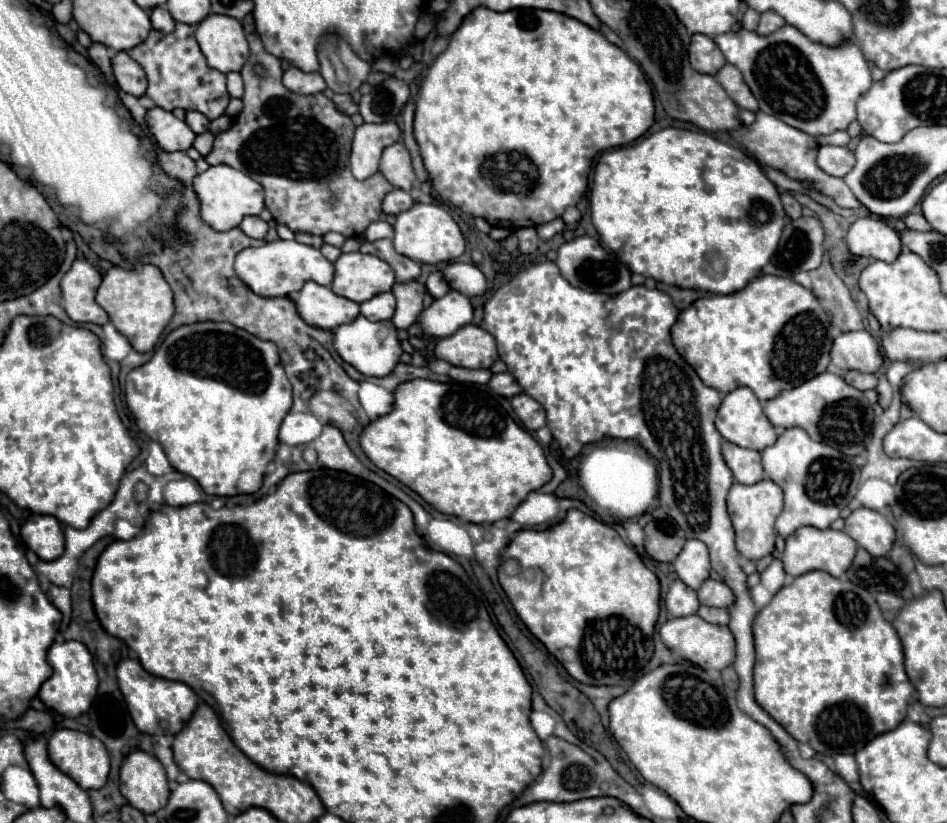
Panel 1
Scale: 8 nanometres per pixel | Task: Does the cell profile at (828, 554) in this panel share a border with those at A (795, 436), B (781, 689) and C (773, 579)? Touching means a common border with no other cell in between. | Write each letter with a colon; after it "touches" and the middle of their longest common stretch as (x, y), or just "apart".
A: touches (804, 526)
B: touches (821, 570)
C: touches (782, 564)

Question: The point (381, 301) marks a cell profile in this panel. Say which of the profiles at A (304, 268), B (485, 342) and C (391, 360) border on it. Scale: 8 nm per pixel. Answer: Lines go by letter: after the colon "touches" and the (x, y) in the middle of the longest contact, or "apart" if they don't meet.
A: apart
B: apart
C: touches (374, 320)

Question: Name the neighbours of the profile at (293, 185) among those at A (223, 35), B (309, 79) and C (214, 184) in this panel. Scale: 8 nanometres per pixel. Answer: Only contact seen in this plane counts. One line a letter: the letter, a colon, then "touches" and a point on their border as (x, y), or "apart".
A: touches (249, 52)
B: touches (295, 91)
C: touches (246, 175)

